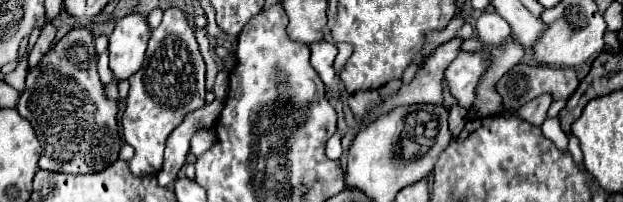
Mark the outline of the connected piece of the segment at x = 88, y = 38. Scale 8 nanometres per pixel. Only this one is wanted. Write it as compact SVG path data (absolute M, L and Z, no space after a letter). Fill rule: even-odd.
M87 27L71 29L63 39L59 39L39 61L37 67L27 71L25 91L17 103L19 115L31 121L37 139L43 147L43 155L39 159L39 167L47 171L59 173L97 173L119 159L121 137L117 125L117 101L105 97L105 85L99 81L97 73L97 51L95 51L95 35Z

